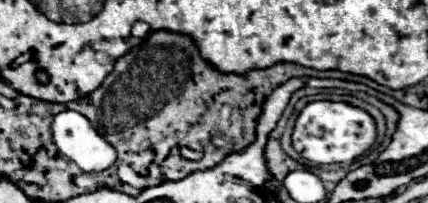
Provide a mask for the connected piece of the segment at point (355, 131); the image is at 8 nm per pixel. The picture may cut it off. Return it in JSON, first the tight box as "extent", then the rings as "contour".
{"extent":[293,102,375,165],"contour":[[[309,102],[297,116],[293,128],[293,148],[315,165],[352,163],[375,138],[375,120],[365,110],[347,102]]]}

